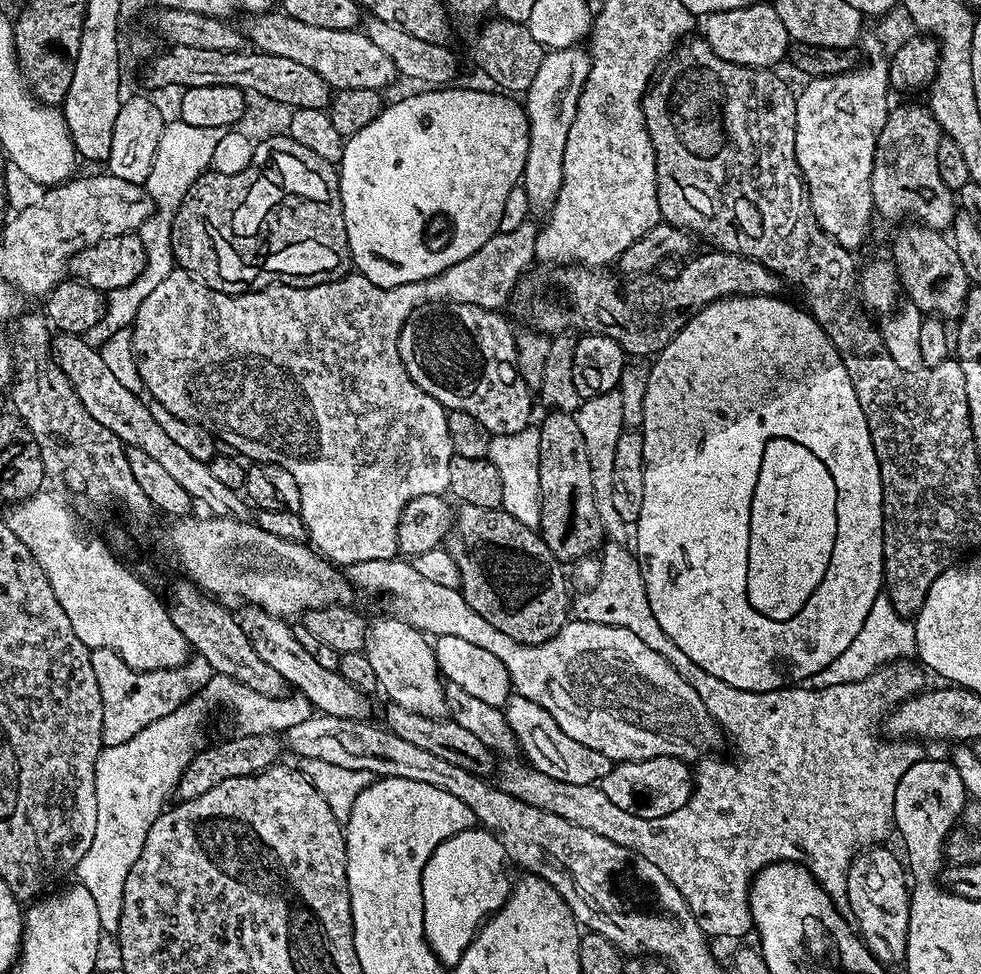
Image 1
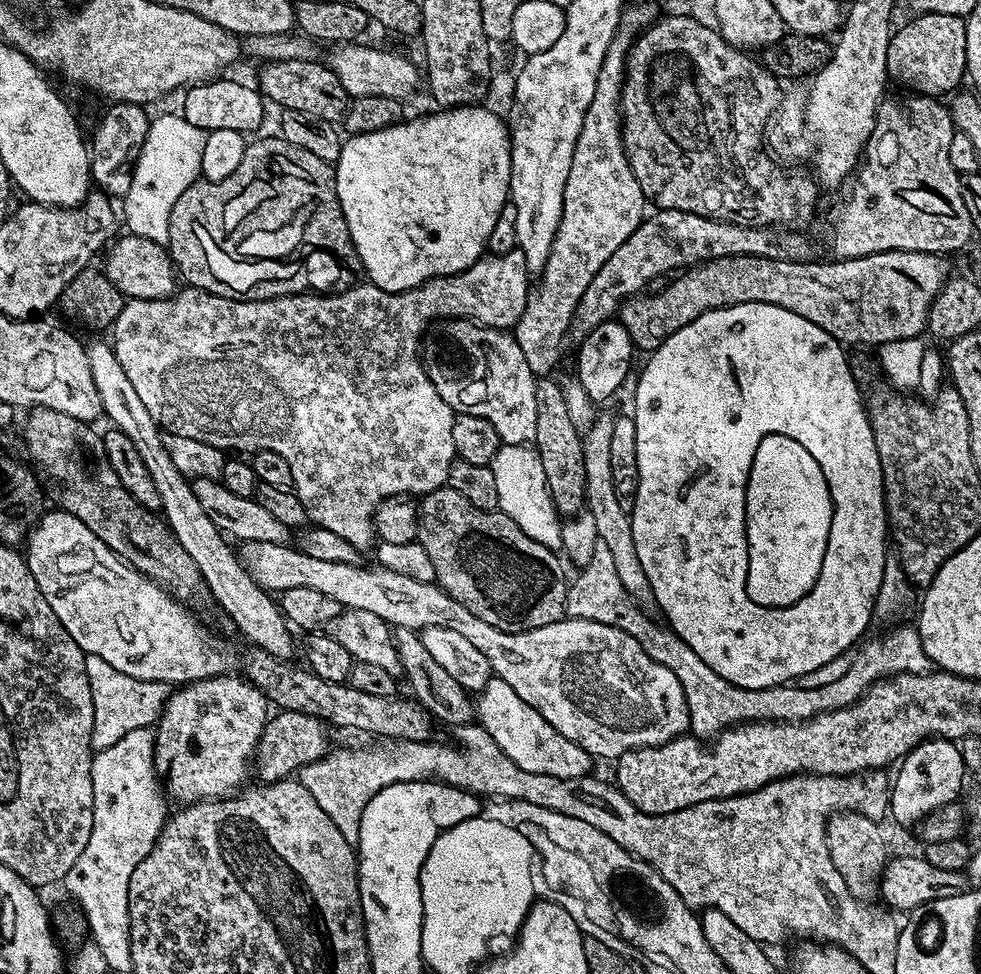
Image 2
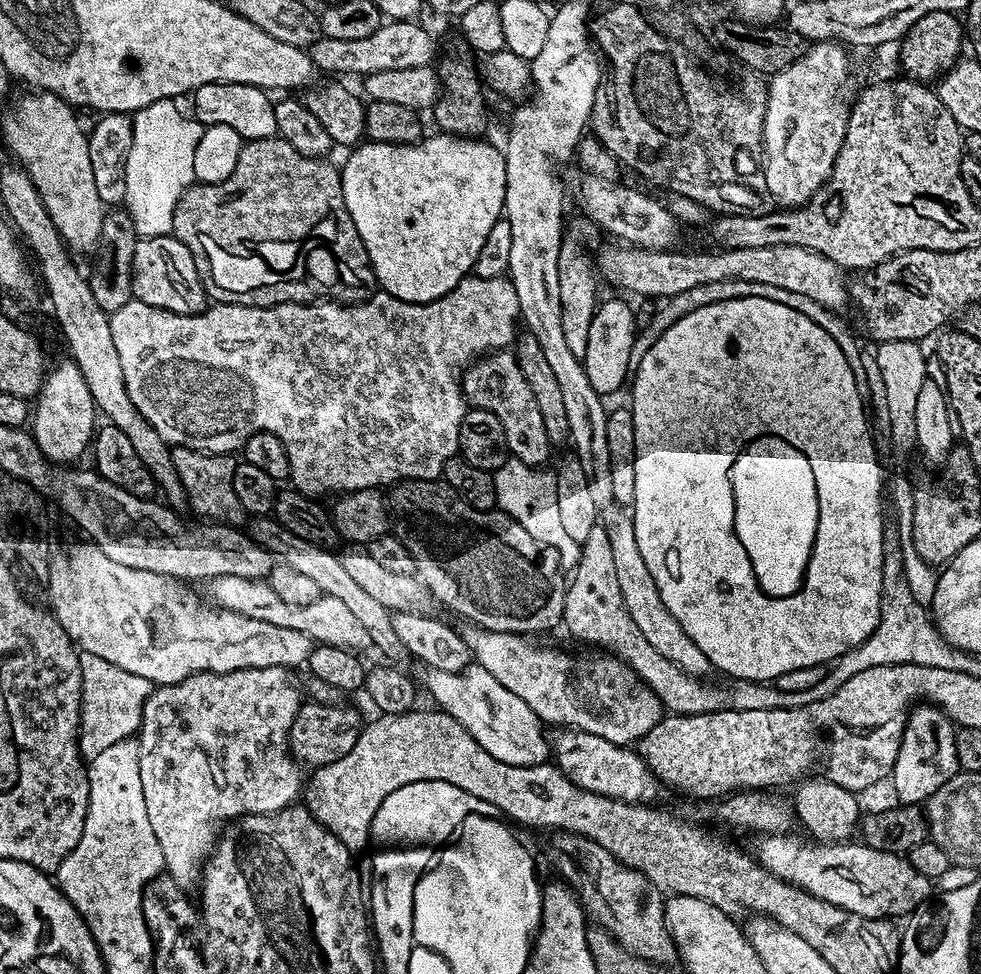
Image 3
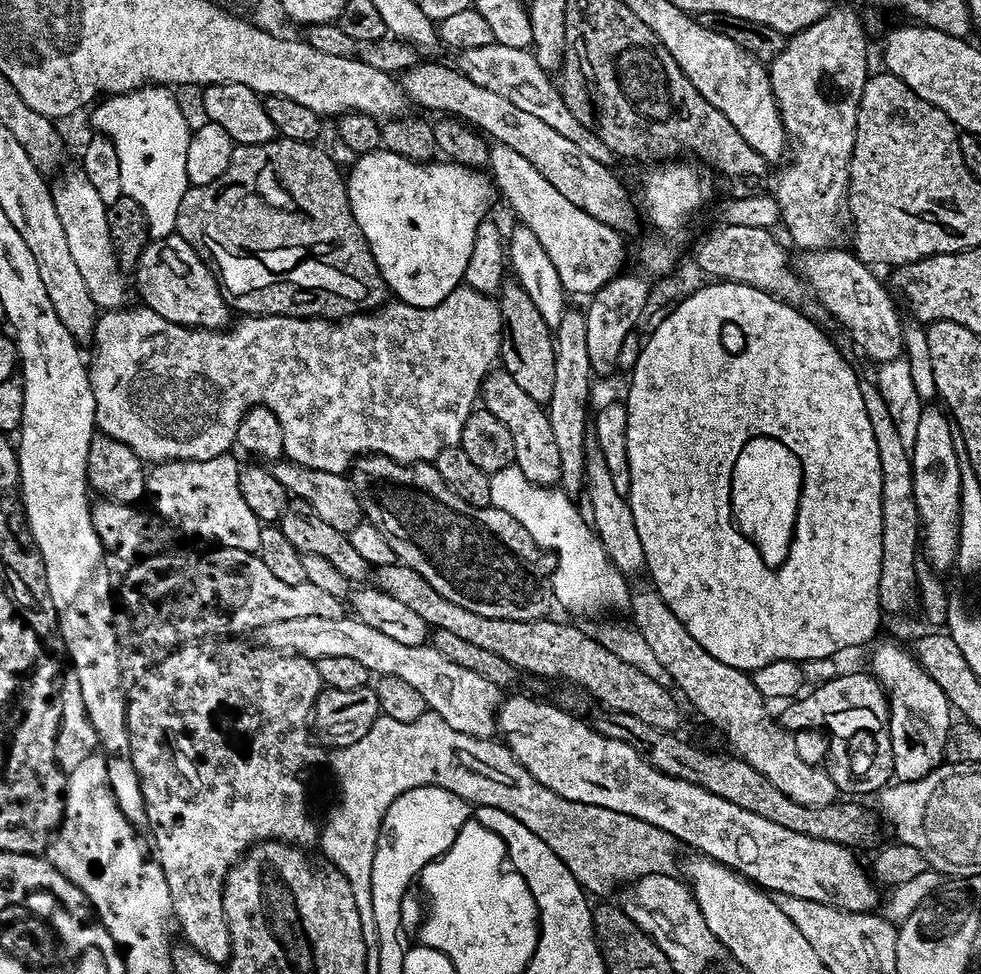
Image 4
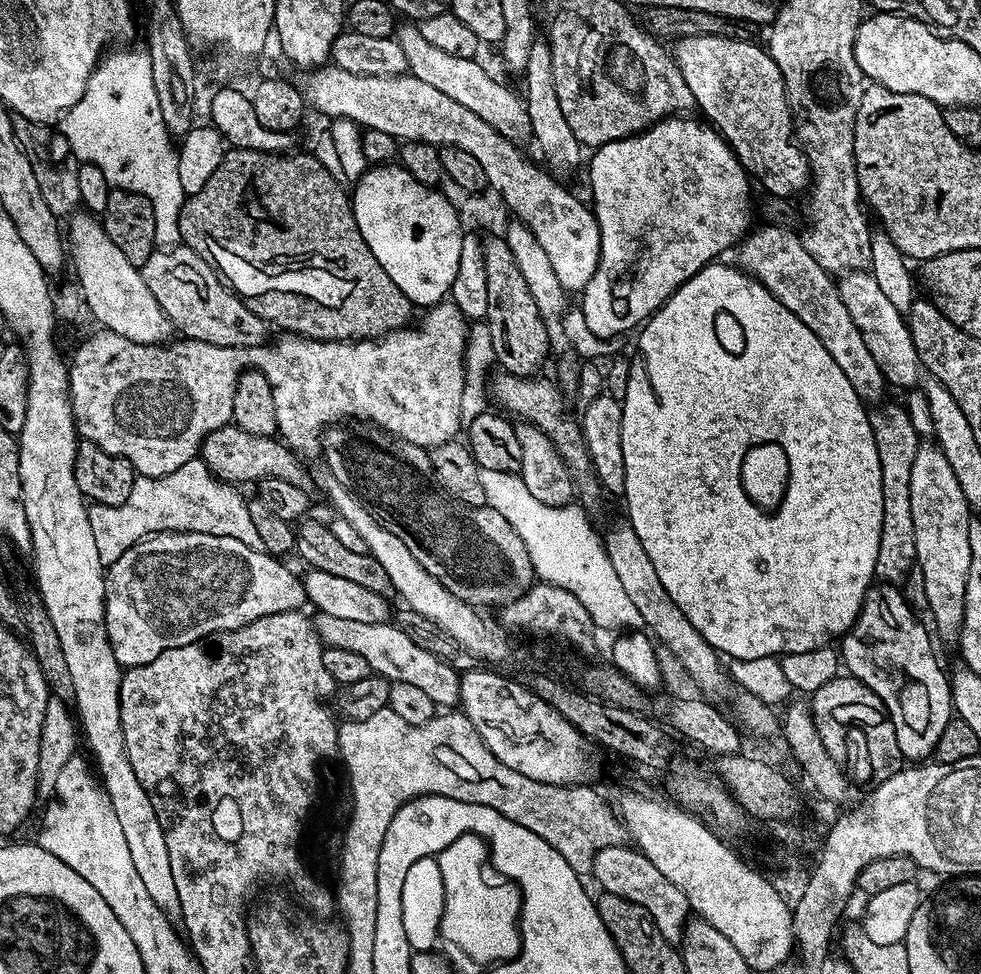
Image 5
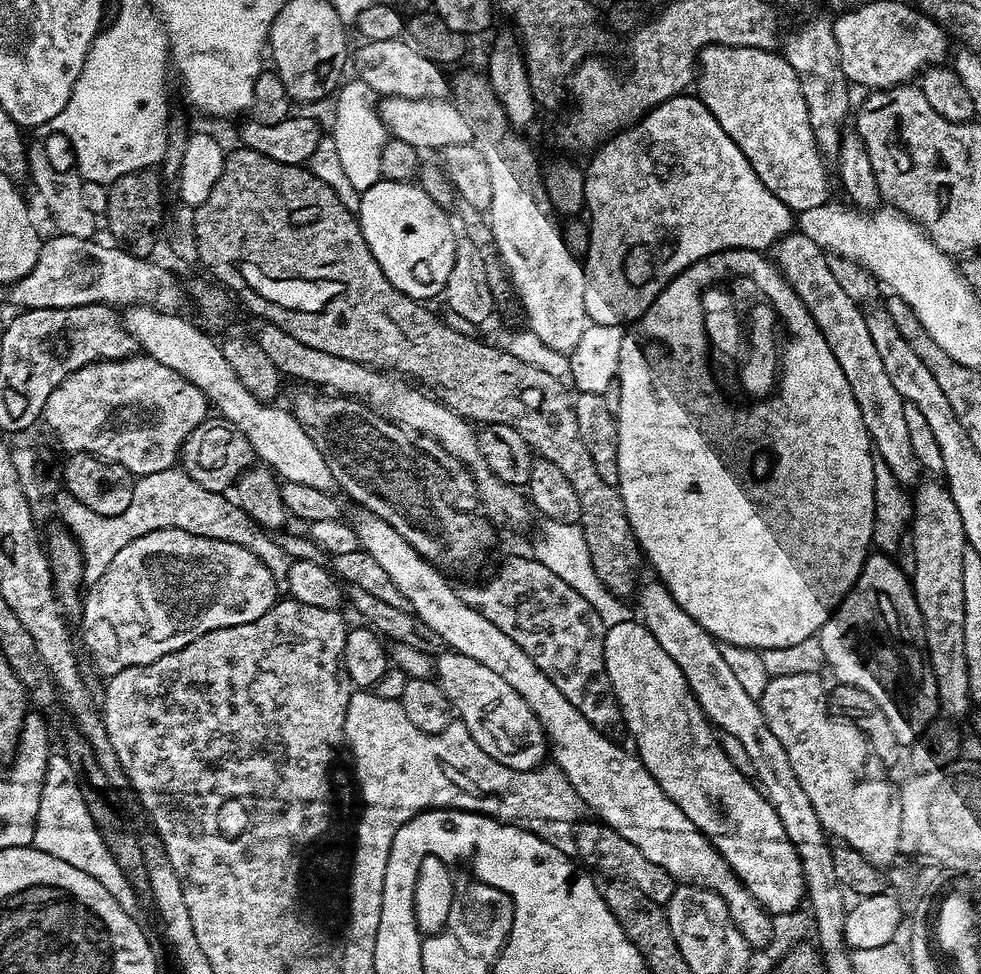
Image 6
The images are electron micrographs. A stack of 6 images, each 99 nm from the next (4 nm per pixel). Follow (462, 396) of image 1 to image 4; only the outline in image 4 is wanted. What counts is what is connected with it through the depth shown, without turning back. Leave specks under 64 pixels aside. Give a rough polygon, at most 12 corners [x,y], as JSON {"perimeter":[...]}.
{"perimeter":[[510,374],[480,385],[514,438],[515,467],[543,488],[562,461],[548,413]]}

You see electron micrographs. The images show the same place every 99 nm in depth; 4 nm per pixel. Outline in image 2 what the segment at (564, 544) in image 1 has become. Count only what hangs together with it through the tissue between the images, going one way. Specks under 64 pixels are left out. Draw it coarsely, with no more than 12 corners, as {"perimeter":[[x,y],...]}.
{"perimeter":[[555,379],[536,382],[534,447],[571,517],[586,494],[584,442]]}

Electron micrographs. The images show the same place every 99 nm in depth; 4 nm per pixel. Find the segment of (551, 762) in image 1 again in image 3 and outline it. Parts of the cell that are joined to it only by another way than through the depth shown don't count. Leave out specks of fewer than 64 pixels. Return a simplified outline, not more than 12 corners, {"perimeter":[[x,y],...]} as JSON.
{"perimeter":[[490,670],[424,684],[498,762],[550,756],[545,725]]}

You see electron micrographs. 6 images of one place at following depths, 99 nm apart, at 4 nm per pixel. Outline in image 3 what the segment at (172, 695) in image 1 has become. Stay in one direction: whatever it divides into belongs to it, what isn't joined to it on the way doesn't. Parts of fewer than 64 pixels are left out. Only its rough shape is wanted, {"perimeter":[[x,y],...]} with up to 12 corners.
{"perimeter":[[80,652],[80,755],[135,737],[153,684]]}

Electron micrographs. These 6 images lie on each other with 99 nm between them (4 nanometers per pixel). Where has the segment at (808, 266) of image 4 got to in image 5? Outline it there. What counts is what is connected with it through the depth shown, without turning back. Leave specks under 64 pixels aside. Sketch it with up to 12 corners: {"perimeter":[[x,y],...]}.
{"perimeter":[[871,271],[838,287],[889,385],[915,389],[922,365],[905,313]]}

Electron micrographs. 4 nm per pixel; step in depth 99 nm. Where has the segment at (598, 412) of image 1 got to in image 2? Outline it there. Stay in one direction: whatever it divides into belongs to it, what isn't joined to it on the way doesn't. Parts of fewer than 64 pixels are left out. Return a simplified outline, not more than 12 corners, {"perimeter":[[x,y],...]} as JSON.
{"perimeter":[[613,413],[583,433],[586,511],[622,586],[641,606],[652,587],[632,517],[614,494]]}

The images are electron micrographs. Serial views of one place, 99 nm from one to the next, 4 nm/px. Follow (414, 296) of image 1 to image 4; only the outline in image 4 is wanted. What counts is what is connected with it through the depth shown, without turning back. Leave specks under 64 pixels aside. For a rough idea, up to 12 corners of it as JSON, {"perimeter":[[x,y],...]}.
{"perimeter":[[467,286],[343,320],[101,311],[97,429],[209,460],[432,462],[504,332]]}

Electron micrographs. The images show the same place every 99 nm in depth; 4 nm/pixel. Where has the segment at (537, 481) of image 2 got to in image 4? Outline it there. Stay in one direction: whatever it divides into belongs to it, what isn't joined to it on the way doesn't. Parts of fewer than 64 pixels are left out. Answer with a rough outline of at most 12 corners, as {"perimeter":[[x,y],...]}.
{"perimeter":[[515,466],[491,473],[491,507],[554,557],[555,603],[631,609],[585,513]]}

